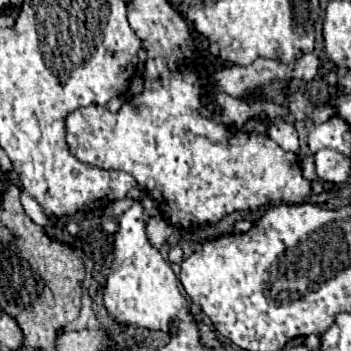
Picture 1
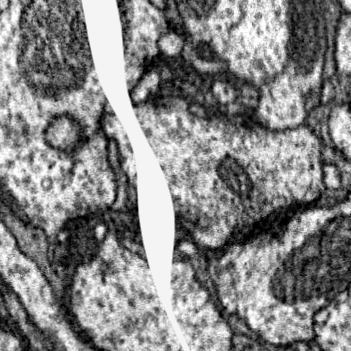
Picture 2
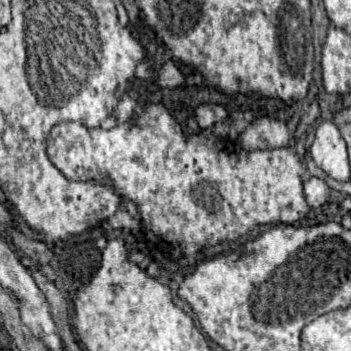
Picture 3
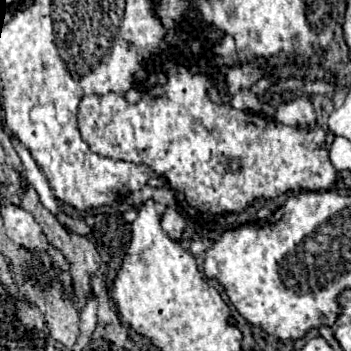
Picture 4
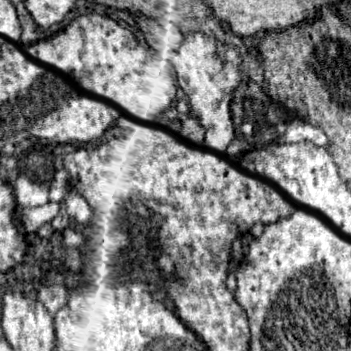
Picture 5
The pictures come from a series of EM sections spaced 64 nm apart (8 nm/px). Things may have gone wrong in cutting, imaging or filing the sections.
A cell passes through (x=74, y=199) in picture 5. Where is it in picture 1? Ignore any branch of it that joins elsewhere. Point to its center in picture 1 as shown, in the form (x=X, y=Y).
(x=285, y=135)

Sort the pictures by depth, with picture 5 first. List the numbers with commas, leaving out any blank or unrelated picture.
5, 1, 4, 3, 2

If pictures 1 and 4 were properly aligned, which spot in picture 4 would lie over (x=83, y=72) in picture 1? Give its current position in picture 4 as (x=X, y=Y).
(x=100, y=62)

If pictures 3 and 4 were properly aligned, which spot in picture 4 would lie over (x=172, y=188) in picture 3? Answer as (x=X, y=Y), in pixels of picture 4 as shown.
(x=200, y=159)

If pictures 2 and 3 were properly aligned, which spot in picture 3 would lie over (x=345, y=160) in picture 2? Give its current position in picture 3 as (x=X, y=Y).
(x=328, y=181)

